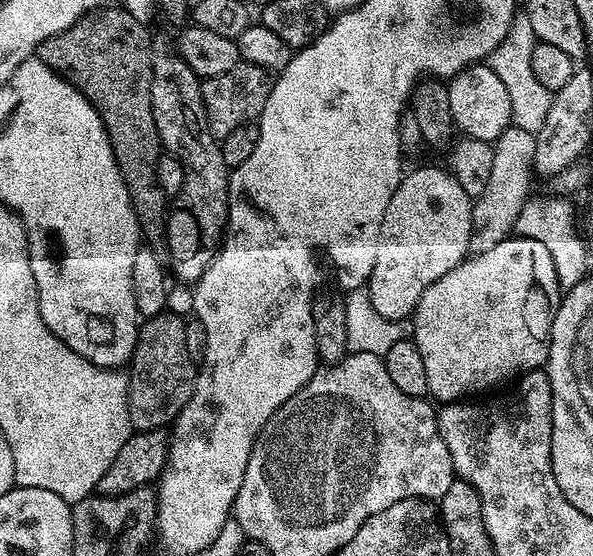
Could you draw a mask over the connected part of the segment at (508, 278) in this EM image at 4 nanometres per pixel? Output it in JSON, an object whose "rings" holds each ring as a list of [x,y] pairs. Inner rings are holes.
{"rings":[[[511,236],[488,252],[467,256],[452,272],[444,272],[436,284],[428,284],[412,315],[412,341],[420,356],[424,356],[429,397],[439,398],[442,404],[462,402],[471,396],[485,395],[482,394],[485,390],[509,378],[517,379],[527,370],[545,367],[546,357],[550,355],[552,320],[559,301],[560,287],[552,252],[540,240]]]}

